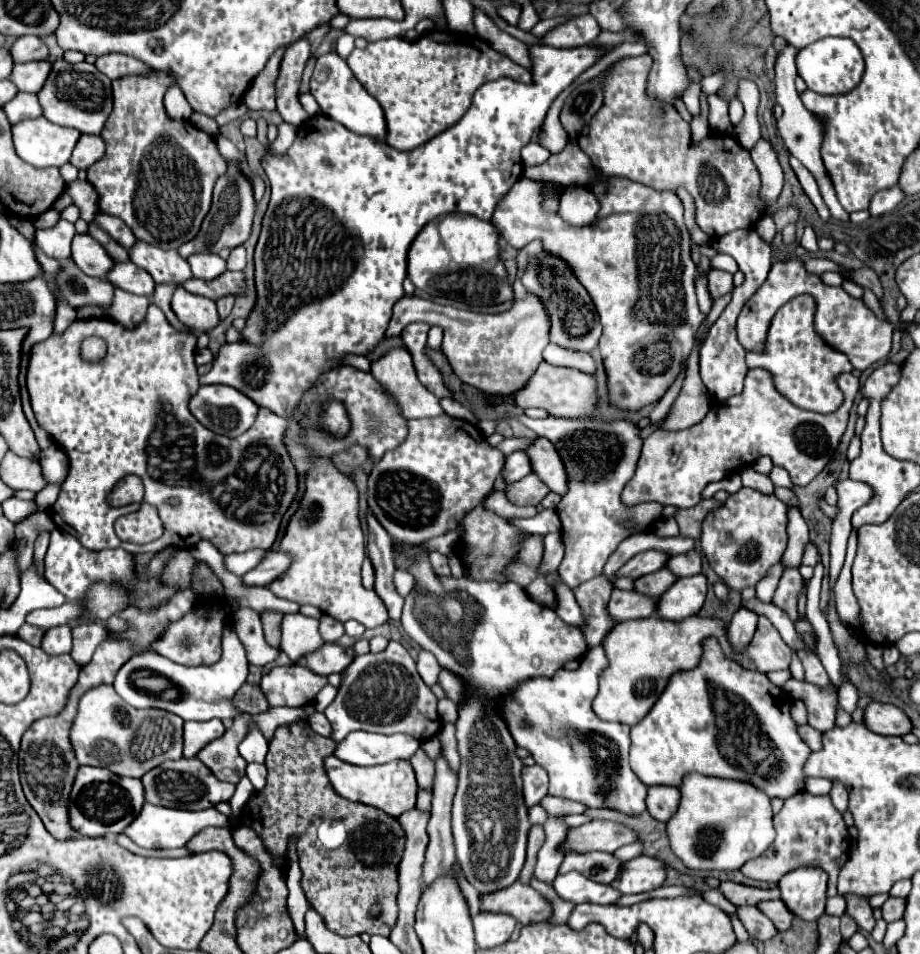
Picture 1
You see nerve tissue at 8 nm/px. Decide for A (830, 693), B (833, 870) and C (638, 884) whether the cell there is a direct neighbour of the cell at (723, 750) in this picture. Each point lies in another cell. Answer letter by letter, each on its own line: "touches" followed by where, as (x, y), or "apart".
A: touches (787, 693)
B: touches (794, 794)
C: apart

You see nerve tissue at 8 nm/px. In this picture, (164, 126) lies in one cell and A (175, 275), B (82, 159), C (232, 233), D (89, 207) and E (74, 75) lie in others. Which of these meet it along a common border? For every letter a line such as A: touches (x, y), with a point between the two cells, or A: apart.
A: touches (156, 246)
B: touches (102, 155)
C: touches (209, 208)
D: touches (96, 193)
E: touches (112, 107)

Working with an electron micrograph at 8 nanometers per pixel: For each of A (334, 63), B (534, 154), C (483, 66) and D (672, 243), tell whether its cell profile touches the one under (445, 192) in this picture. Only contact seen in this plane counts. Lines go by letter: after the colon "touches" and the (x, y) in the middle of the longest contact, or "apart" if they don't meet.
A: touches (351, 130)
B: touches (521, 156)
C: touches (464, 113)
D: touches (501, 199)

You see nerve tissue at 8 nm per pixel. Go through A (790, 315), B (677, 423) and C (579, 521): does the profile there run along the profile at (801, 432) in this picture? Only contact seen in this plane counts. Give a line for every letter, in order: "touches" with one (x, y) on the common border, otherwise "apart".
A: touches (796, 404)
B: touches (689, 426)
C: touches (631, 478)

